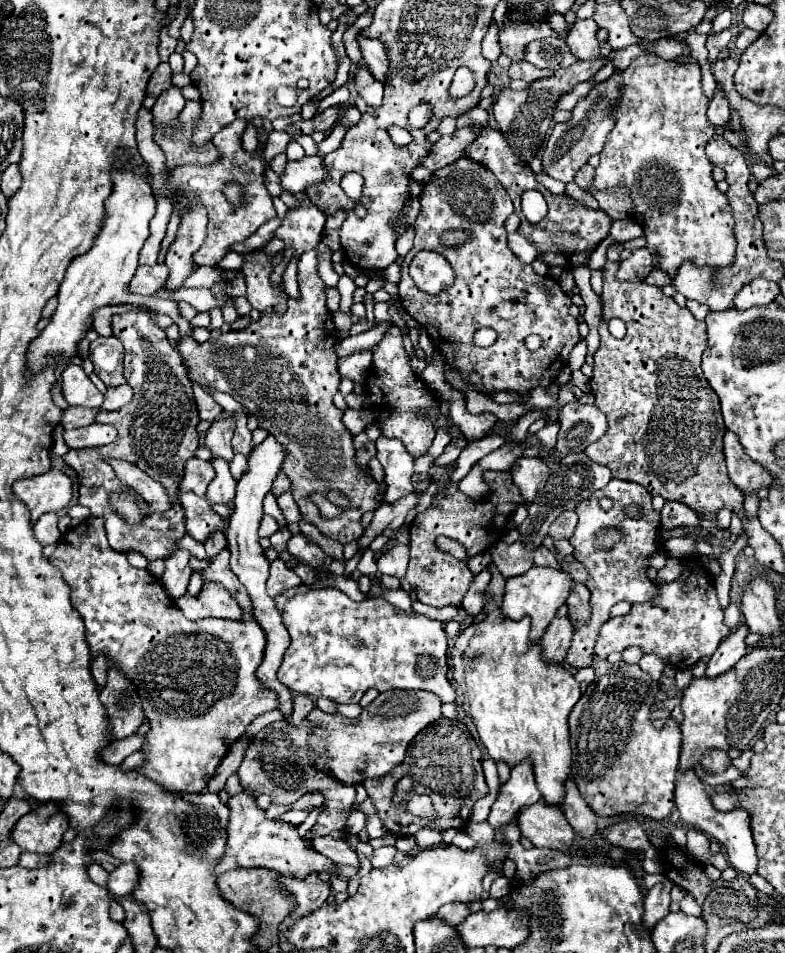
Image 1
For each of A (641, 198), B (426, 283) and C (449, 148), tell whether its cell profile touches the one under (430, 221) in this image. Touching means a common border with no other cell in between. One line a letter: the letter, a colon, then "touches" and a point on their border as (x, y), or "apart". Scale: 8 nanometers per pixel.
A: apart
B: touches (444, 258)
C: touches (448, 164)

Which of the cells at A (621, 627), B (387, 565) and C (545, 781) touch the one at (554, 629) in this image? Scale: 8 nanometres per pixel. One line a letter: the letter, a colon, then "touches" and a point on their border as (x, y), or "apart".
A: apart
B: apart
C: touches (544, 661)

